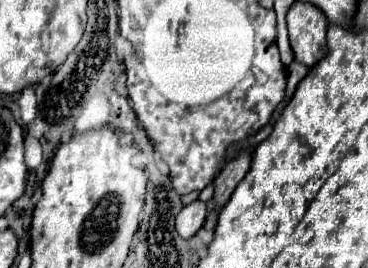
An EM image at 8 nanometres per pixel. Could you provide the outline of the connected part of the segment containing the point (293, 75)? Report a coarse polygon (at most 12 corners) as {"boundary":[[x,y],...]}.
{"boundary":[[299,61],[287,67],[287,95],[293,95],[297,83],[309,67]]}

